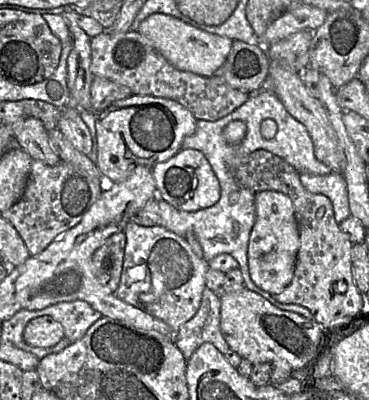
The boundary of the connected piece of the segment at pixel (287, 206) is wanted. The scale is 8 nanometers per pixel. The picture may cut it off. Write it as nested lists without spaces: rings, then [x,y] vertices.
[[[278,191],[255,194],[256,219],[247,250],[249,274],[256,286],[271,295],[282,292],[291,282],[299,249],[299,231],[291,199]]]

